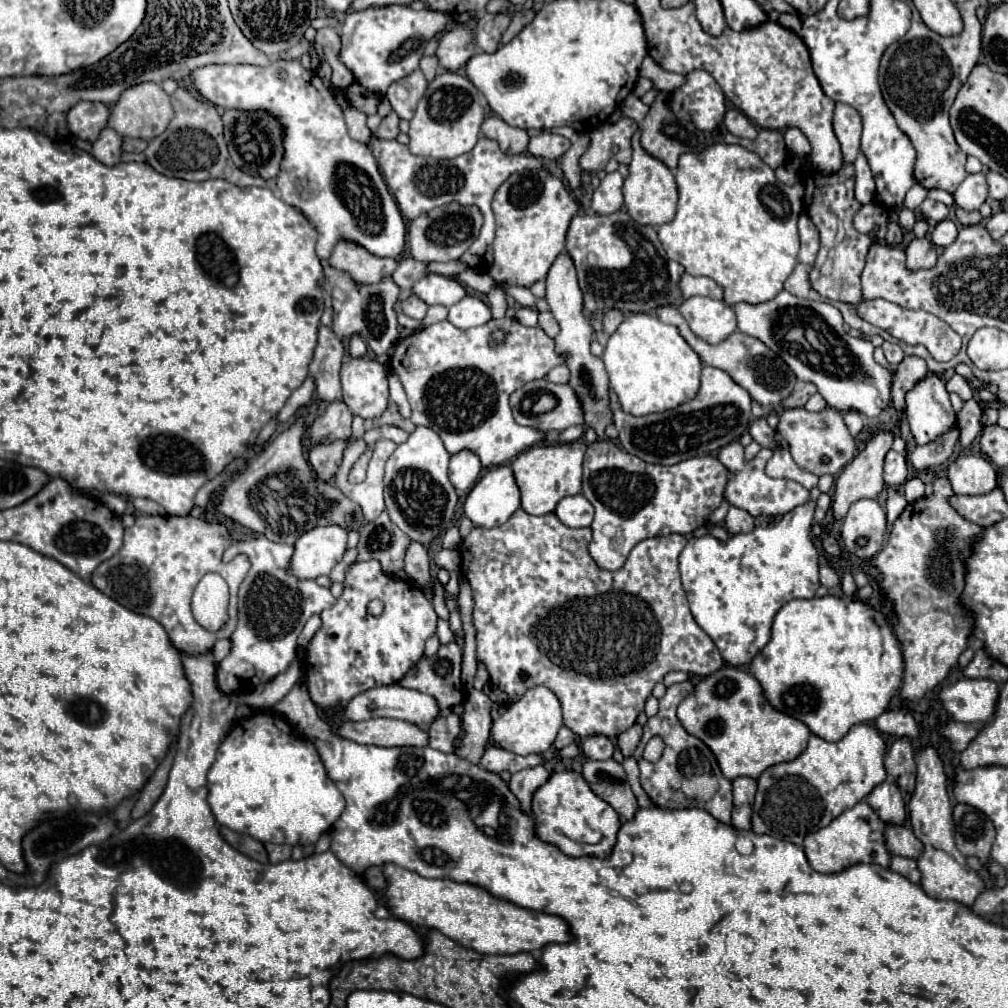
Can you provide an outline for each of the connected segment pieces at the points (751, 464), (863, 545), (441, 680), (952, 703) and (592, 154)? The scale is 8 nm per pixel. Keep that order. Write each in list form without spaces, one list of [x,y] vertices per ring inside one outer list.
[[[729,443],[729,445],[721,447],[719,453],[717,453],[717,459],[729,471],[729,479],[727,479],[723,497],[731,505],[749,511],[753,517],[759,517],[759,515],[785,515],[791,509],[795,509],[797,505],[803,505],[805,501],[809,501],[809,491],[803,485],[799,485],[797,481],[771,479],[771,477],[765,475],[765,463],[771,459],[771,455],[773,455],[773,449],[765,447],[751,461],[745,461],[743,445],[739,445],[739,443]]]
[[[859,499],[849,507],[841,527],[841,539],[849,553],[859,559],[875,557],[885,543],[885,511],[875,499]]]
[[[457,641],[439,647],[437,655],[421,657],[409,673],[397,681],[397,685],[415,689],[435,697],[439,709],[455,707],[463,703],[463,683],[461,683],[461,645]]]
[[[961,679],[939,691],[939,699],[953,721],[983,725],[993,717],[993,701],[997,701],[997,685],[993,681]]]
[[[629,117],[619,119],[617,123],[603,123],[591,131],[591,145],[581,155],[579,167],[587,173],[597,173],[605,169],[607,161],[615,157],[619,163],[631,163],[631,135],[635,133],[637,123]]]

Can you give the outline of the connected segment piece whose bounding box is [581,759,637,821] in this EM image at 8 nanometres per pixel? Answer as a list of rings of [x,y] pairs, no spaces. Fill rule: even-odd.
[[[585,761],[581,773],[591,791],[607,801],[617,811],[621,821],[625,821],[625,817],[633,817],[637,799],[631,793],[627,775],[617,761]]]

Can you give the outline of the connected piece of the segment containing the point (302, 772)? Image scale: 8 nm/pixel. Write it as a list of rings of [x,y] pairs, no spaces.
[[[257,711],[233,727],[217,749],[217,759],[209,769],[207,803],[219,825],[247,833],[261,843],[277,845],[309,845],[333,827],[345,809],[345,799],[337,785],[327,777],[323,761],[311,741],[301,739],[291,725],[273,713]]]

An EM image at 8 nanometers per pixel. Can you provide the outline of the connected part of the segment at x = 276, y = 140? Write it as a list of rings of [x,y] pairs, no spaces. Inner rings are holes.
[[[227,109],[223,113],[223,125],[225,125],[225,141],[229,147],[229,155],[241,171],[263,179],[277,177],[279,163],[283,157],[283,145],[281,145],[281,125],[277,125],[273,117],[261,111],[241,113],[237,109]]]

